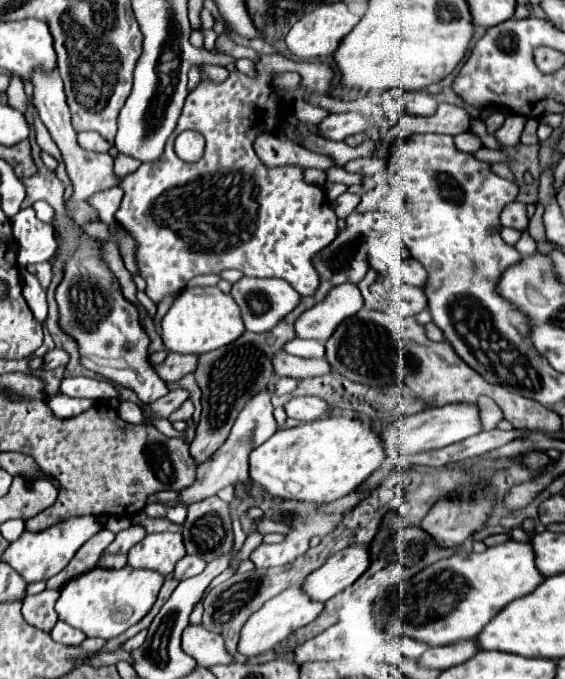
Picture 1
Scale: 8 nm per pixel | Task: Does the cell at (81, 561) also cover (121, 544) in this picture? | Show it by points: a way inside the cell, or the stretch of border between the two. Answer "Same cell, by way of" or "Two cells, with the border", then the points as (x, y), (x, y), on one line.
Two cells, with the border (103, 555), (105, 548), (107, 548), (107, 546), (109, 546), (109, 544), (111, 544), (111, 542), (113, 542), (113, 540), (115, 539), (116, 532)

